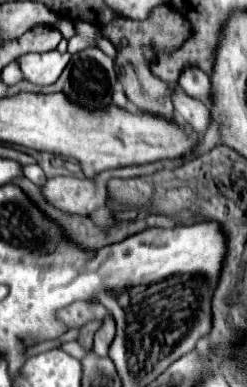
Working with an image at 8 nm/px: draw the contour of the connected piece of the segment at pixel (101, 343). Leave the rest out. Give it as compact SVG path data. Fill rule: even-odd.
M107 316L95 334L95 344L93 344L95 354L107 356L107 350L109 350L109 344L113 342L113 338L115 338L115 322L113 322L113 316Z

